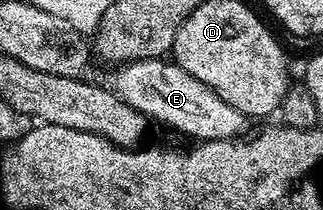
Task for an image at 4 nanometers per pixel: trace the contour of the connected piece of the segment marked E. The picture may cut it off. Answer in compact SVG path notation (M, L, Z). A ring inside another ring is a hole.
M172 59L131 60L114 72L117 73L107 84L116 96L122 96L150 121L158 120L185 136L194 136L194 141L236 140L246 135L245 127L251 124L250 117L223 102L215 90L199 82L199 78L191 78L191 74L174 64Z

